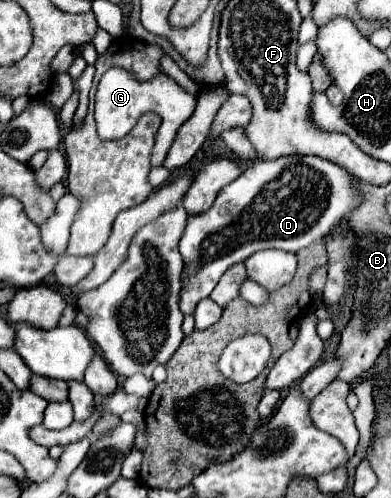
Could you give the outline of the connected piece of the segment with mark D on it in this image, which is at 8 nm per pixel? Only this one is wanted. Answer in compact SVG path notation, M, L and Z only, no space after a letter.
M285 155L279 159L255 161L217 195L209 211L189 217L187 221L179 245L183 255L183 289L179 293L179 307L183 315L191 315L197 303L211 295L213 287L231 265L245 261L261 249L297 253L311 243L325 239L331 227L359 203L361 193L347 171L327 159L315 155Z

